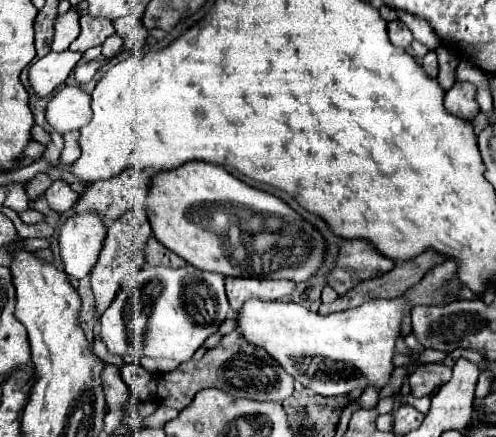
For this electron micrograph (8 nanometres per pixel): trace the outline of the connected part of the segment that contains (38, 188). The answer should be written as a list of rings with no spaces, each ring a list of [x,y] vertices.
[[[39,173],[35,179],[27,181],[27,193],[29,193],[29,197],[31,197],[31,199],[35,199],[35,197],[43,195],[43,193],[47,191],[47,187],[49,187],[49,185],[51,185],[49,177],[47,177],[45,173]]]

